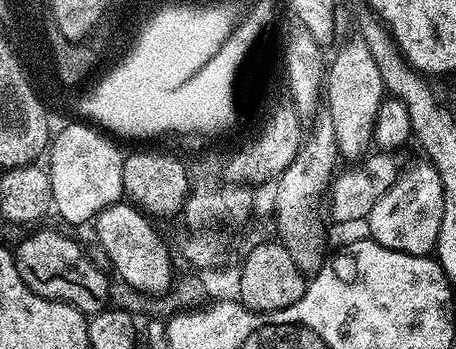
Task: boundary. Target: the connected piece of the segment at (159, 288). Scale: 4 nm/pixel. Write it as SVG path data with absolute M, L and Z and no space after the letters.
M122 202L98 212L91 228L97 231L97 244L105 251L110 266L117 271L116 279L147 296L159 296L173 287L175 271L168 246L147 219L142 209Z

